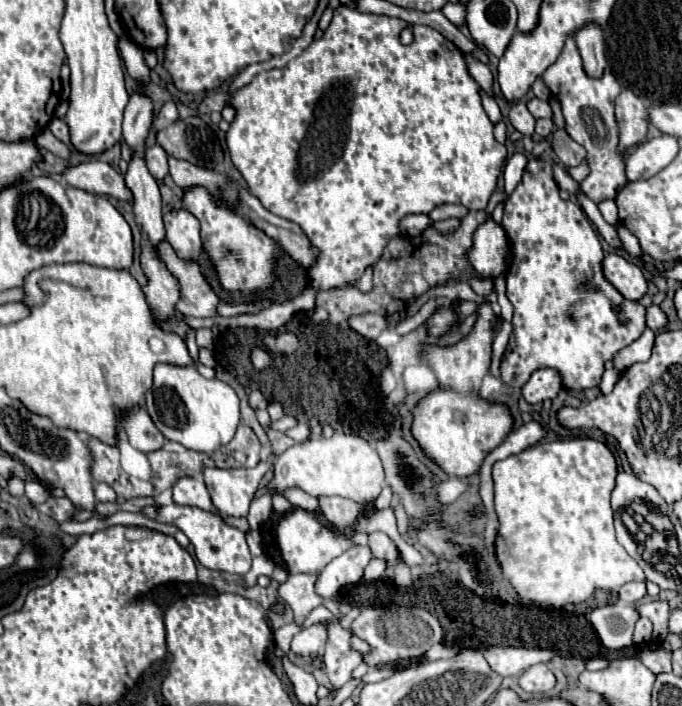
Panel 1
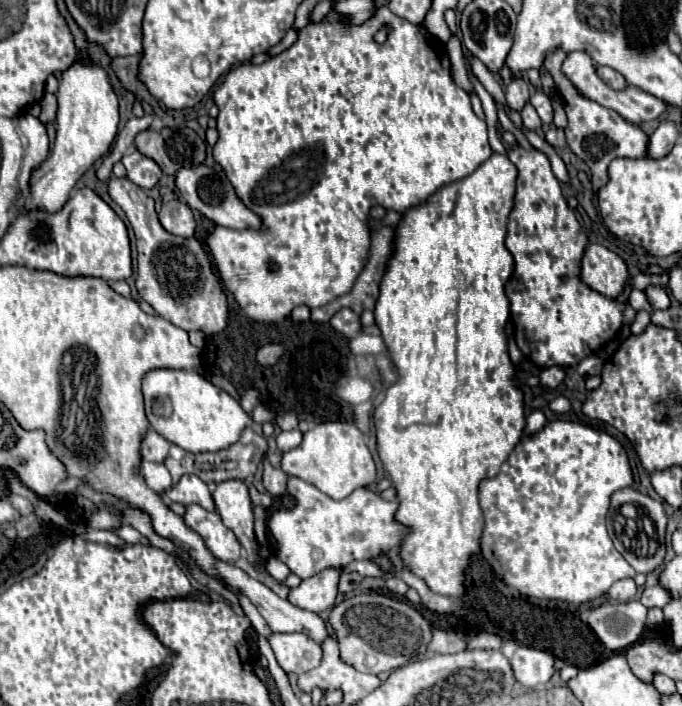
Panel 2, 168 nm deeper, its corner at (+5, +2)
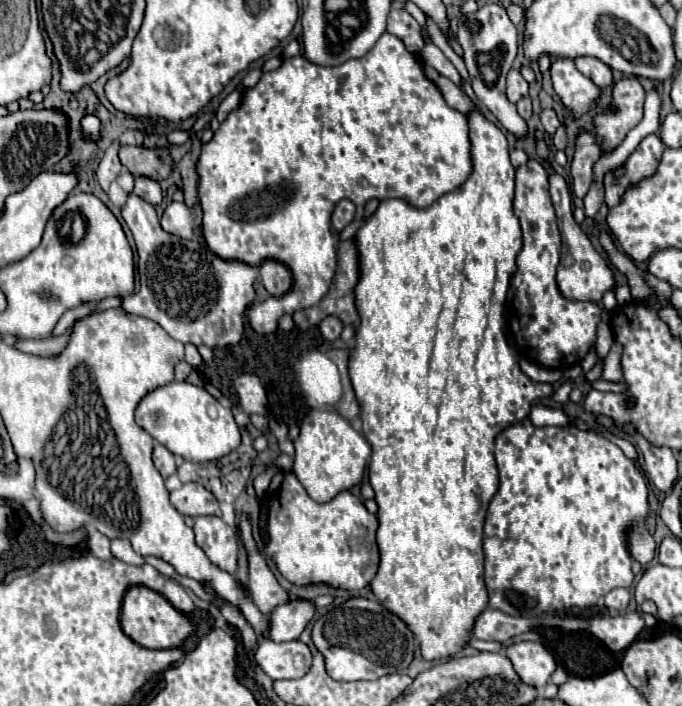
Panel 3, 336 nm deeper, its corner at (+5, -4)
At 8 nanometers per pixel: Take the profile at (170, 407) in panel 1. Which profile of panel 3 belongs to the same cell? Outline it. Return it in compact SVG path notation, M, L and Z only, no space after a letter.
M170 382L152 390L136 408L136 424L172 454L188 462L210 462L240 446L240 430L230 408L224 408L204 388L190 382Z

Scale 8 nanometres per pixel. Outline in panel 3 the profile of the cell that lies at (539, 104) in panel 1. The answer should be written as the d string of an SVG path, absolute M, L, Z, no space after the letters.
M542 110L542 126L544 126L544 130L552 136L554 132L556 132L556 128L560 126L560 120L558 120L558 116L556 116L556 112L554 110Z

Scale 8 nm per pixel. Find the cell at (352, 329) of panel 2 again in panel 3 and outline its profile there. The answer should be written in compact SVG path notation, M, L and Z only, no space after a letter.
M326 316L322 322L320 322L320 332L326 340L336 340L340 338L340 332L342 332L342 322L336 320L336 316Z

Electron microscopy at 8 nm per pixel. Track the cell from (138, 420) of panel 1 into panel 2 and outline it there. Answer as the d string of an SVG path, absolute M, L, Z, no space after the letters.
M152 428L146 430L144 440L140 442L140 454L144 460L150 460L150 462L162 462L168 456L168 448L170 448L170 442L164 440Z

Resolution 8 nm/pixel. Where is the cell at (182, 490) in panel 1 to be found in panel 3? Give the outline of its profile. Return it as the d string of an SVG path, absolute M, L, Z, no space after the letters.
M188 482L182 488L172 490L170 502L182 516L190 516L190 518L208 516L208 514L222 516L218 508L218 500L202 484L196 482Z

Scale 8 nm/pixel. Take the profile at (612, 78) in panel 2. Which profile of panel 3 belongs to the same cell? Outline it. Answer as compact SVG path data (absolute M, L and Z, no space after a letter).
M578 56L578 58L574 58L574 64L596 86L602 88L602 86L610 86L612 84L612 70L602 60L592 58L592 56Z

